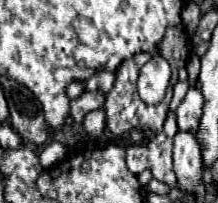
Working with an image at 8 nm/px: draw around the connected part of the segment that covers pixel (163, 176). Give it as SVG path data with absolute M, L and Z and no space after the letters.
M171 111L167 113L165 128L161 134L151 138L145 144L131 144L127 146L127 168L135 176L143 170L151 170L153 176L167 186L175 186L175 172L173 172L173 138L177 134L176 116Z

